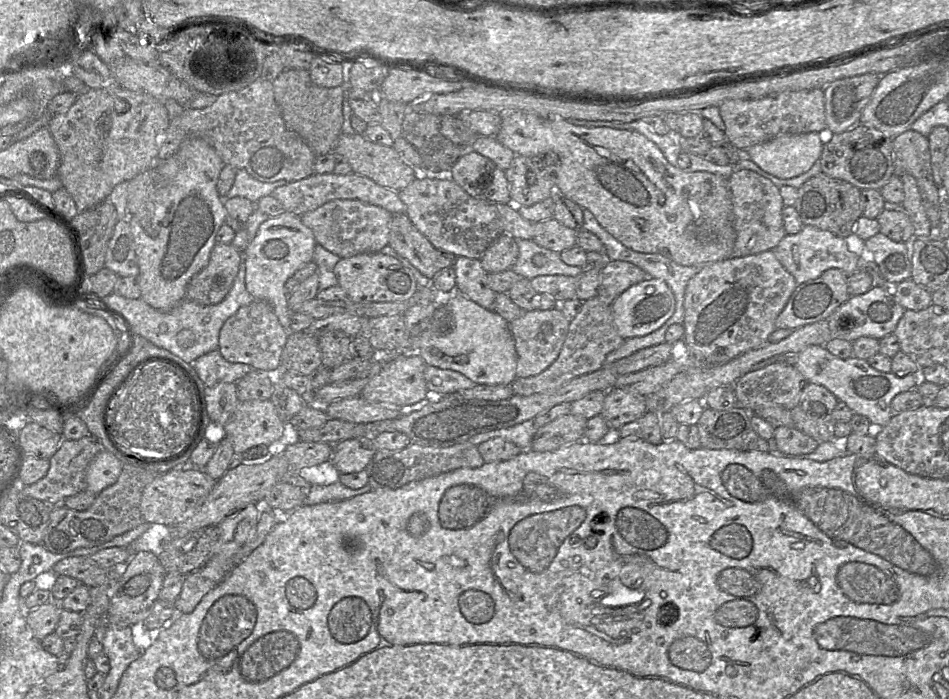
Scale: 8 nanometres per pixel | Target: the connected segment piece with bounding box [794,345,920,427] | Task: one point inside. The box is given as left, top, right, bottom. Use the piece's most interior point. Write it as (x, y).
(866, 391)

